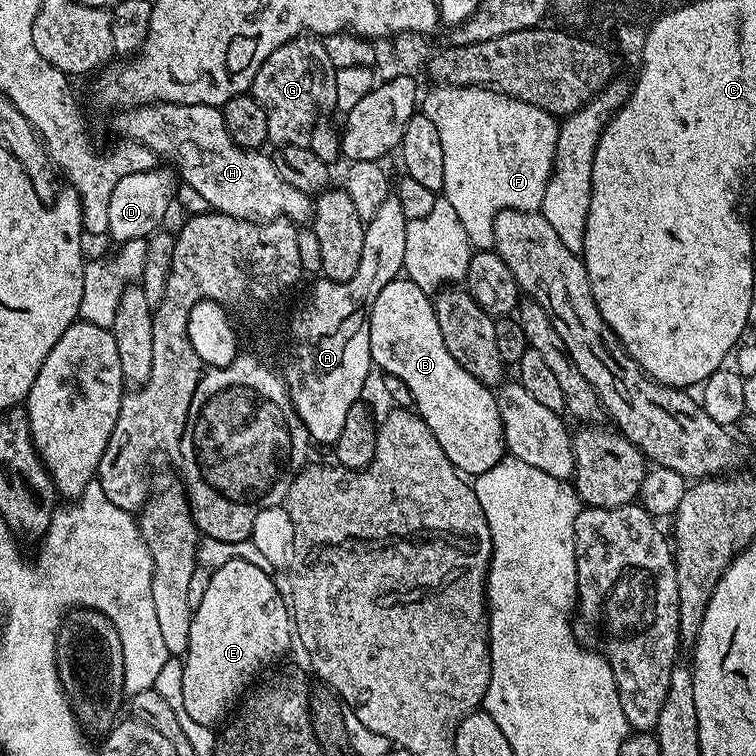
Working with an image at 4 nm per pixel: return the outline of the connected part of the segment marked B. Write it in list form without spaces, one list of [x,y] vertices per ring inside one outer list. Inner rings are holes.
[[[407,278],[391,280],[389,284],[382,286],[382,294],[378,294],[378,298],[374,298],[374,306],[370,310],[370,354],[373,365],[377,369],[381,368],[381,373],[398,378],[406,386],[406,390],[410,390],[416,415],[423,418],[426,426],[430,426],[430,434],[434,434],[434,438],[438,438],[438,446],[442,446],[442,454],[446,454],[446,458],[450,458],[450,462],[456,467],[457,472],[465,477],[475,478],[486,474],[486,470],[490,470],[490,466],[494,466],[498,461],[504,459],[506,455],[504,427],[502,426],[502,418],[498,414],[495,391],[489,385],[478,382],[478,378],[474,378],[474,374],[466,374],[466,370],[462,370],[462,366],[458,366],[458,362],[454,362],[450,350],[446,350],[446,342],[442,342],[442,330],[438,326],[433,297],[423,288],[418,287],[414,281]]]

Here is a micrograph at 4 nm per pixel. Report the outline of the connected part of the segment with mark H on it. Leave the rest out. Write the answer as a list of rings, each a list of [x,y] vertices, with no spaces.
[[[138,104],[117,111],[116,128],[121,137],[145,144],[161,161],[174,169],[184,184],[188,183],[209,209],[234,218],[257,222],[284,216],[300,226],[311,221],[313,197],[294,190],[278,174],[271,155],[251,148],[240,148],[226,130],[223,111],[214,104]]]

